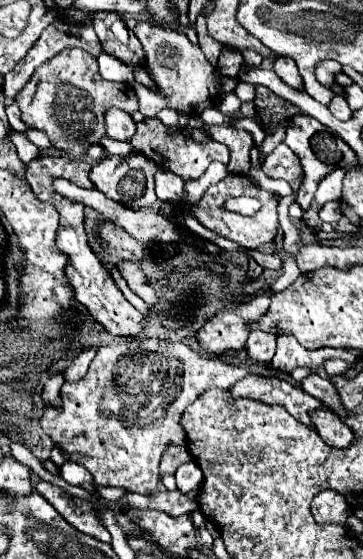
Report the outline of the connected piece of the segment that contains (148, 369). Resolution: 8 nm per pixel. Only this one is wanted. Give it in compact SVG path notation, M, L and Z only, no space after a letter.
M133 339L121 341L111 347L99 347L87 375L79 383L63 383L61 399L63 411L57 413L53 407L45 407L39 419L41 429L53 439L53 443L67 455L69 461L83 465L97 485L121 487L125 491L151 495L159 483L159 461L169 443L185 445L185 429L181 427L181 415L189 403L201 391L209 387L229 389L247 371L243 367L225 365L219 359L199 357L185 343L161 341L161 339Z

